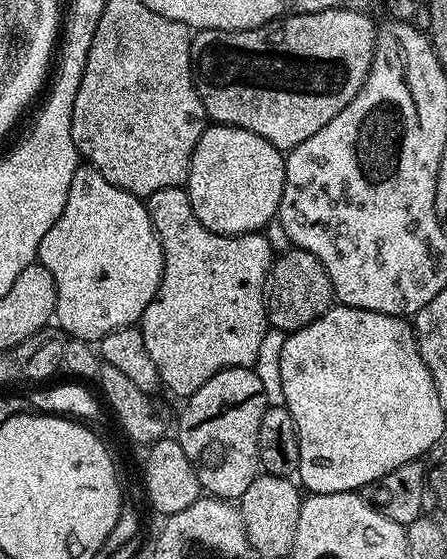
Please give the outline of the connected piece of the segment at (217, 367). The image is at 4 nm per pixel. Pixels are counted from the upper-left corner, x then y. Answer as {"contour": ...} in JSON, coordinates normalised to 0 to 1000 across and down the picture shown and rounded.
{"contour":[[[407,335],[349,338],[349,345],[340,345],[324,358],[324,367],[329,381],[336,383],[345,413],[351,417],[353,429],[362,440],[362,501],[353,512],[351,524],[345,528],[345,537],[331,546],[331,553],[322,553],[313,572],[313,590],[322,603],[322,617],[331,624],[331,639],[340,639],[340,653],[349,653],[349,667],[360,691],[365,694],[374,692],[389,707],[423,710],[438,703],[438,696],[447,696],[447,689],[456,689],[456,682],[465,682],[477,671],[492,667],[501,660],[519,660],[521,657],[566,658],[575,642],[575,626],[582,623],[582,610],[591,608],[591,599],[600,587],[591,522],[604,496],[609,451],[593,419],[494,420],[481,413],[468,413],[456,403],[447,403],[447,395],[425,365],[425,349]]]}

